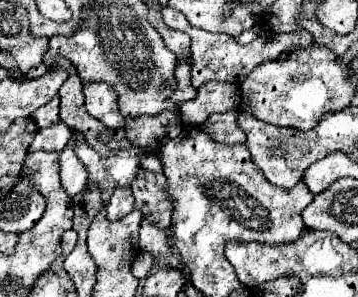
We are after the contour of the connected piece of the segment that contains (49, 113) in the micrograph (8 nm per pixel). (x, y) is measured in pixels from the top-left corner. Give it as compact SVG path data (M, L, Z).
M55 96L51 102L37 108L33 112L33 120L35 120L37 128L47 128L47 126L57 124L59 122L59 98Z

